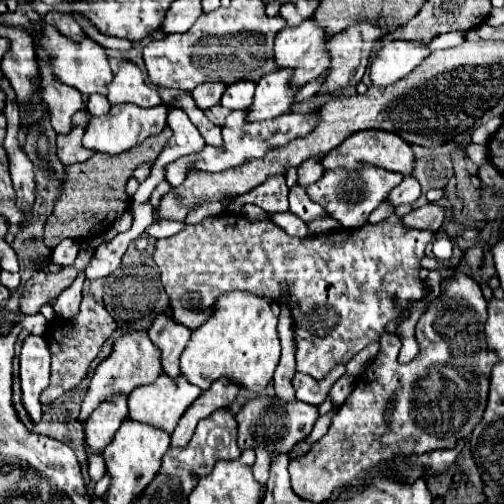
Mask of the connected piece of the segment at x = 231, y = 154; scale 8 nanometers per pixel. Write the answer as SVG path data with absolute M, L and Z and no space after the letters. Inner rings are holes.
M310 109L306 113L286 113L280 115L276 119L270 121L256 121L256 123L248 123L246 121L246 111L230 111L230 115L224 121L222 127L222 135L224 135L224 151L218 147L210 147L206 145L200 153L196 155L186 155L180 157L176 161L172 161L166 167L166 181L170 181L172 187L178 187L184 181L184 175L190 167L200 169L200 171L224 171L224 169L232 169L238 167L240 163L246 163L248 159L262 159L262 155L266 155L268 151L282 147L284 143L290 143L296 137L304 137L312 133L312 127L316 127L316 123L320 121L320 115L316 109Z

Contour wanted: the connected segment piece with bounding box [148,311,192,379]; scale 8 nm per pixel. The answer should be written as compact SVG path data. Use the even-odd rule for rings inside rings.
M162 311L150 325L148 335L152 343L158 345L162 351L162 371L176 379L180 375L180 355L192 331L186 325L174 321L170 311Z

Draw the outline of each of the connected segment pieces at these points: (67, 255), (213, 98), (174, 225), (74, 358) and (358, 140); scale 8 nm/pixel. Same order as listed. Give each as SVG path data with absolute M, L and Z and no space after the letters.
M64 239L52 253L50 253L50 263L58 265L72 265L78 253L78 241L74 239Z
M200 83L192 91L192 97L200 109L210 109L212 105L220 103L220 97L224 91L226 91L224 83Z
M160 221L160 223L152 223L146 233L156 237L156 239L164 239L164 237L172 237L178 231L182 231L186 227L184 221Z
M84 295L80 313L72 323L58 323L54 329L48 331L48 345L52 351L52 379L50 385L60 385L58 389L74 389L90 369L92 359L98 355L102 343L116 331L114 319L106 313L100 301L94 301L90 295Z
M368 129L368 131L360 131L352 137L348 137L340 147L336 147L336 151L332 151L330 155L326 155L320 165L328 171L328 169L336 169L336 167L346 167L346 169L356 169L362 165L376 165L382 167L386 171L398 171L402 175L410 175L412 173L412 165L414 165L414 153L410 149L410 145L400 139L396 133L390 131L378 131L378 129Z

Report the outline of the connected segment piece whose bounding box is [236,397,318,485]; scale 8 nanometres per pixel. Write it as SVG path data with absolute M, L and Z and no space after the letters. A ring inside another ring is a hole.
M256 397L244 405L244 409L238 413L238 445L240 449L252 447L256 451L256 463L254 463L254 479L262 485L266 485L268 479L268 465L270 465L270 453L274 451L290 451L296 441L310 435L314 421L318 419L318 409L300 401L284 403L278 397Z

